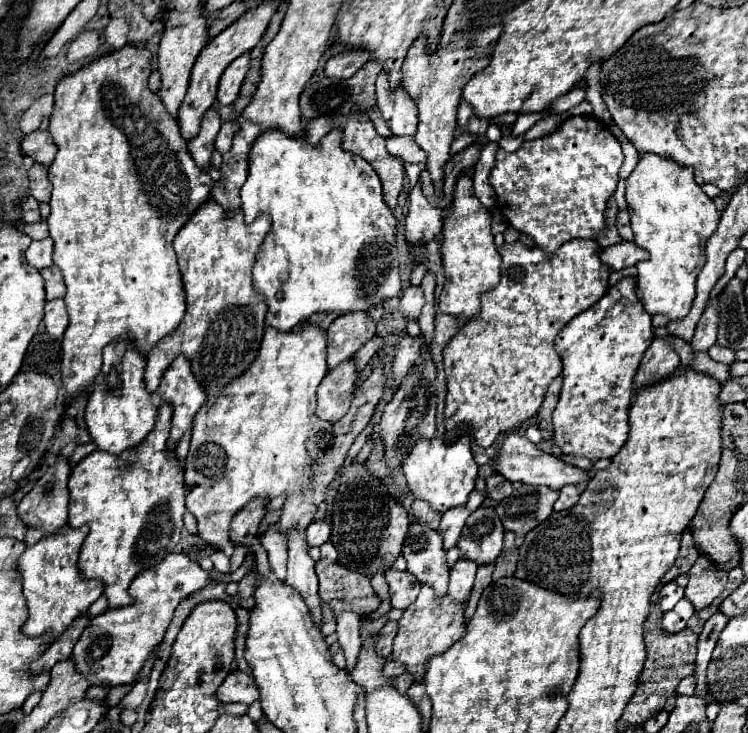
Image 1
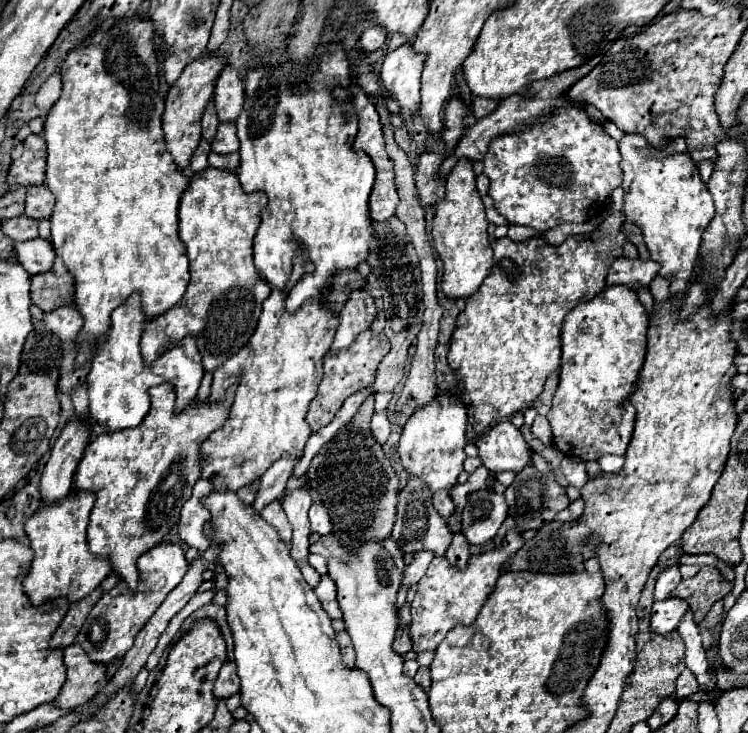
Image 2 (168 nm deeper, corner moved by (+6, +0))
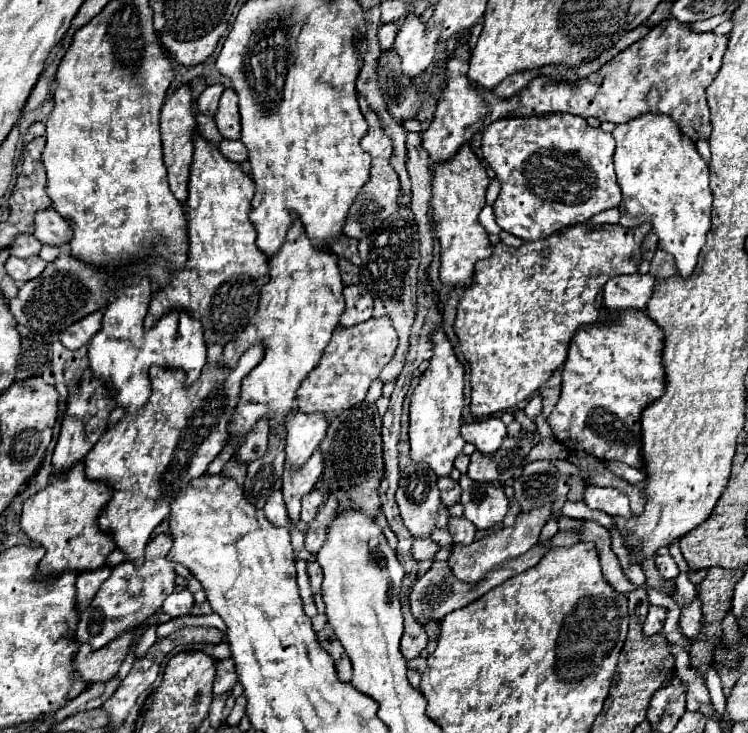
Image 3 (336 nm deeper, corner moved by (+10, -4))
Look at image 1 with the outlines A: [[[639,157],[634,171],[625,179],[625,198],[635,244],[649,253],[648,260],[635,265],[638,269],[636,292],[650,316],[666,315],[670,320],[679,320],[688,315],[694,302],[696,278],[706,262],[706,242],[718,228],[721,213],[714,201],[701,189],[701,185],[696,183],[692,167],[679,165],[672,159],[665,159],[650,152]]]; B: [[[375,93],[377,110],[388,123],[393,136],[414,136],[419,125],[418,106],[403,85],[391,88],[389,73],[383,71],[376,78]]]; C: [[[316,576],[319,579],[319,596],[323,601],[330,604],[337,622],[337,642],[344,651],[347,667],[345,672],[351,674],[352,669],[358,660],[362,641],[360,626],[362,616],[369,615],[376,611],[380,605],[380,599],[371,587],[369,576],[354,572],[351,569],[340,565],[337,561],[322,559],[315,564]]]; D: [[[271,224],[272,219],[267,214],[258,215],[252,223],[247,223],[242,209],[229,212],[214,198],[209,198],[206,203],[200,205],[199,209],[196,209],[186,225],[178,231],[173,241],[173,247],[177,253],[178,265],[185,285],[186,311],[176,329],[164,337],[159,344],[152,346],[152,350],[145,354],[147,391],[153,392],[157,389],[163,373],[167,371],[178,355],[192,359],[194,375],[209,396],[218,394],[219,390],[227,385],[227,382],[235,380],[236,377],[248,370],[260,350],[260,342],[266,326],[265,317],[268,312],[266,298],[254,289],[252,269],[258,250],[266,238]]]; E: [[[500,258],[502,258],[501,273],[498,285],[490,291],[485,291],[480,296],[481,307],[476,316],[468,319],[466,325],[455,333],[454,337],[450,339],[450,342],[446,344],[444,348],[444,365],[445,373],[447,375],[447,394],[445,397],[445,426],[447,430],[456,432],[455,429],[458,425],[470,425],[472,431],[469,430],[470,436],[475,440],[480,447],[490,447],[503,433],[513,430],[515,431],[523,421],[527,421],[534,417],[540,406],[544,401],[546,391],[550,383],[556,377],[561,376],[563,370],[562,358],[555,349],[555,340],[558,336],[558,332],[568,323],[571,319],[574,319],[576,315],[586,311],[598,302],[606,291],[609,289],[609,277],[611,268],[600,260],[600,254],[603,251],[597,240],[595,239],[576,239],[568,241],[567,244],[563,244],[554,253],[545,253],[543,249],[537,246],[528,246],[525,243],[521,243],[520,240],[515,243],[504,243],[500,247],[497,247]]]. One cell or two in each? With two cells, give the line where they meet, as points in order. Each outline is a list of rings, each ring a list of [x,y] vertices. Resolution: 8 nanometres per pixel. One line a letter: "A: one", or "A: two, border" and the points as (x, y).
A: one
B: one
C: two, border (335, 615), (341, 609), (351, 609), (360, 618)
D: one
E: one

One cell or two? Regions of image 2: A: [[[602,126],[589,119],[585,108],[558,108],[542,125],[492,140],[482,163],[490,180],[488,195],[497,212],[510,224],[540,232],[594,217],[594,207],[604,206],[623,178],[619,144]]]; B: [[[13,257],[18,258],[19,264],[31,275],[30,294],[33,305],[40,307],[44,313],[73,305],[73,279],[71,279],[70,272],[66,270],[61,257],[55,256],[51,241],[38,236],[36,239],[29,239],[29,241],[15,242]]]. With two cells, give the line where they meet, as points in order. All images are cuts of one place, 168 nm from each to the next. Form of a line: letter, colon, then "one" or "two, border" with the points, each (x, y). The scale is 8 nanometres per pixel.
A: one
B: two, border (55, 256), (48, 270), (31, 276)

